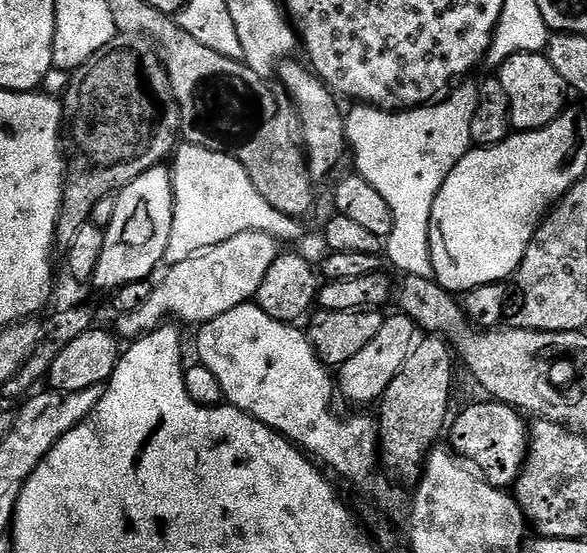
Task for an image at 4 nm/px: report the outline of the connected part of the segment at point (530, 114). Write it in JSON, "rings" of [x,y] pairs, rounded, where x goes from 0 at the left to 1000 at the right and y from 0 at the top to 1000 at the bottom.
{"rings":[[[886,96],[865,103],[865,110],[847,123],[845,139],[859,154],[869,192],[869,226],[877,239],[917,237],[966,199],[964,148],[940,125],[940,110],[934,110],[928,98]]]}

